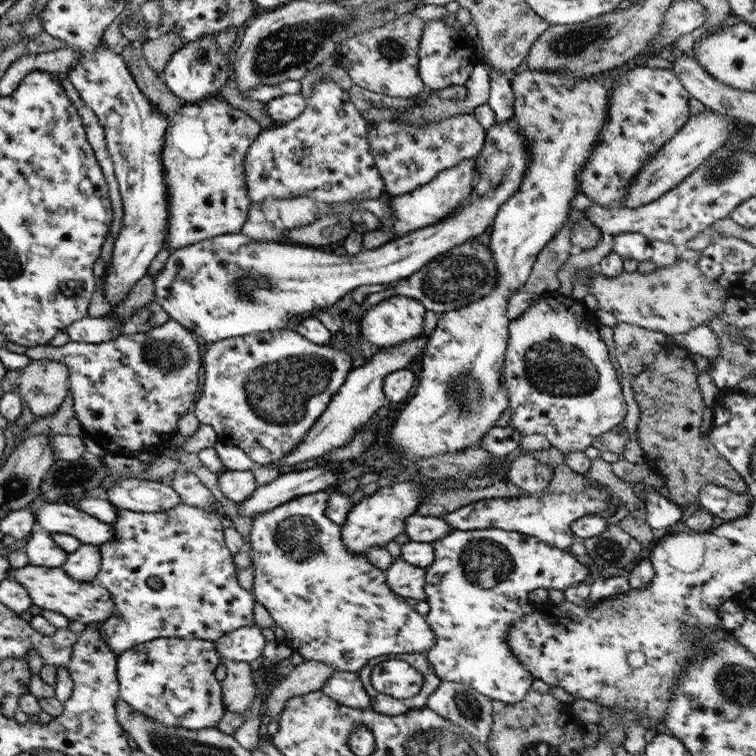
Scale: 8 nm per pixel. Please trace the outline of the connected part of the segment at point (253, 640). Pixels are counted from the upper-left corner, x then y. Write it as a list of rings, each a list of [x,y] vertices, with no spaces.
[[[255,625],[242,626],[214,640],[218,657],[233,662],[249,662],[262,654],[265,641]]]

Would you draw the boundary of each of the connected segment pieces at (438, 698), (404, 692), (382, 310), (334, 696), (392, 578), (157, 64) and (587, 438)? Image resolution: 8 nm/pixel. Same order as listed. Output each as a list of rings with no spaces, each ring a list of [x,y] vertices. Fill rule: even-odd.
[[[441,680],[425,707],[486,744],[492,725],[492,700],[461,682]]]
[[[387,659],[372,666],[370,682],[381,694],[407,699],[416,696],[422,685],[422,672],[409,666],[407,661]]]
[[[390,296],[374,304],[360,317],[359,330],[361,336],[378,347],[389,349],[390,346],[399,346],[423,332],[423,313],[427,308],[419,300],[408,296]]]
[[[334,671],[325,679],[320,691],[331,700],[353,708],[370,707],[369,697],[356,673]]]
[[[400,557],[392,559],[389,568],[384,571],[385,582],[395,594],[403,598],[414,598],[416,602],[425,602],[424,569],[403,562]]]
[[[167,31],[162,35],[154,35],[142,43],[142,51],[147,64],[159,74],[160,70],[173,54],[181,46],[182,38],[175,31]]]
[[[546,292],[540,296],[538,301],[534,301],[508,324],[507,349],[500,376],[501,386],[507,392],[507,408],[513,412],[507,428],[517,430],[521,436],[541,434],[551,447],[564,453],[583,451],[590,446],[593,437],[623,422],[625,403],[621,386],[609,363],[605,344],[599,337],[601,324],[594,311],[589,311],[582,302],[561,293]]]

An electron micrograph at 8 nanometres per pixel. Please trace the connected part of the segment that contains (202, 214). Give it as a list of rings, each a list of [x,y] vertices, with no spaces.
[[[214,94],[179,107],[166,121],[160,156],[168,198],[165,246],[172,252],[220,234],[240,233],[250,205],[244,158],[261,127]]]

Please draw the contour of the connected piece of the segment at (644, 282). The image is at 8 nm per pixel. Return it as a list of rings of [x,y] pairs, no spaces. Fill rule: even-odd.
[[[675,256],[672,265],[654,269],[647,274],[622,270],[616,277],[606,277],[599,273],[597,267],[577,269],[572,276],[572,284],[573,277],[582,272],[588,274],[588,293],[596,298],[598,307],[612,314],[615,320],[674,336],[682,336],[699,325],[710,325],[714,315],[724,312],[724,302],[733,293],[709,280],[694,262],[680,260],[678,256]]]

